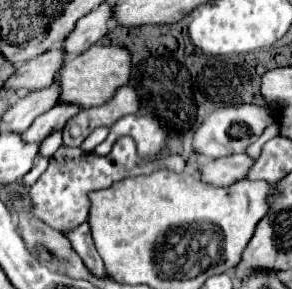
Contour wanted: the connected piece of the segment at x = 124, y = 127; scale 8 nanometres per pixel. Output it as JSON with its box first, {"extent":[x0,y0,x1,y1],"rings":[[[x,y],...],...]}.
{"extent":[95,116,165,158],"rings":[[[123,116],[111,126],[111,132],[103,144],[95,148],[95,154],[109,154],[113,142],[121,136],[131,136],[137,142],[137,152],[143,158],[153,158],[161,152],[165,146],[165,130],[159,126],[155,118],[145,118],[145,116]]]}

